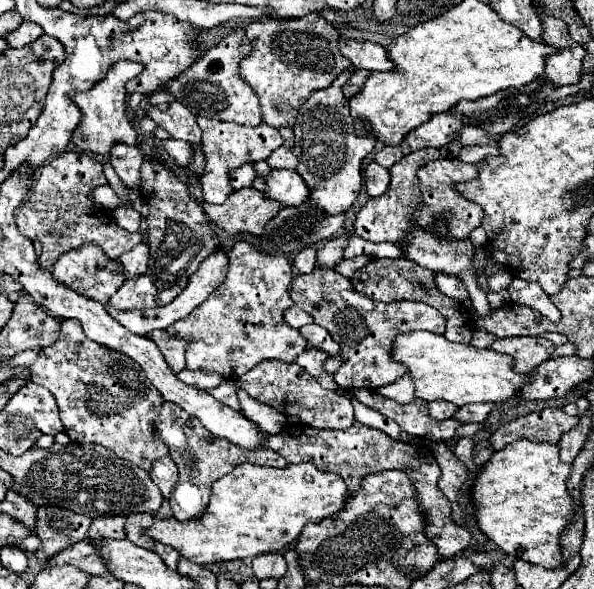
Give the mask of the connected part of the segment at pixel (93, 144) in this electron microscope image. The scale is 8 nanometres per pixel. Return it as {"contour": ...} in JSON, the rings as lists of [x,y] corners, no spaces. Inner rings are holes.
{"contour":[[[117,61],[117,65],[113,65],[113,69],[109,69],[109,73],[97,85],[93,85],[93,89],[81,91],[81,93],[69,93],[71,101],[83,113],[81,125],[77,125],[77,129],[73,131],[73,137],[71,137],[71,143],[77,149],[93,151],[97,155],[109,155],[113,143],[117,143],[117,141],[135,145],[137,133],[135,133],[133,125],[127,119],[127,91],[125,91],[125,83],[129,79],[137,77],[141,73],[141,69],[143,69],[141,63]]]}

